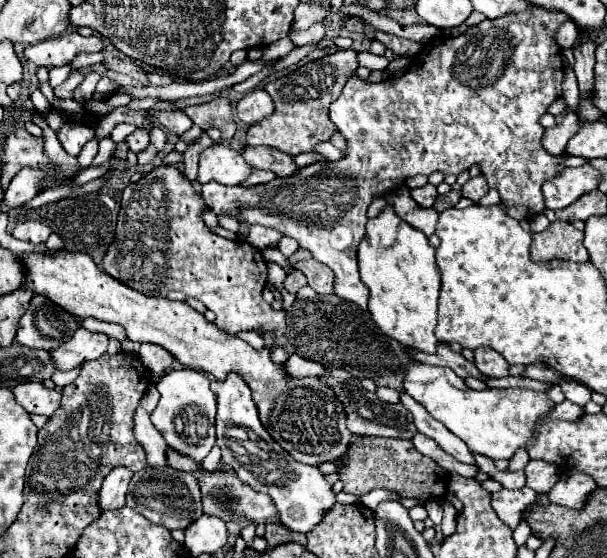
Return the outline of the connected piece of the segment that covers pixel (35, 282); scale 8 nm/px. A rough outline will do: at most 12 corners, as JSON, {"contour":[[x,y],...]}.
{"contour":[[87,253],[25,255],[27,289],[117,323],[219,381],[237,373],[295,461],[349,449],[343,403],[269,347],[183,301],[119,283]]}

